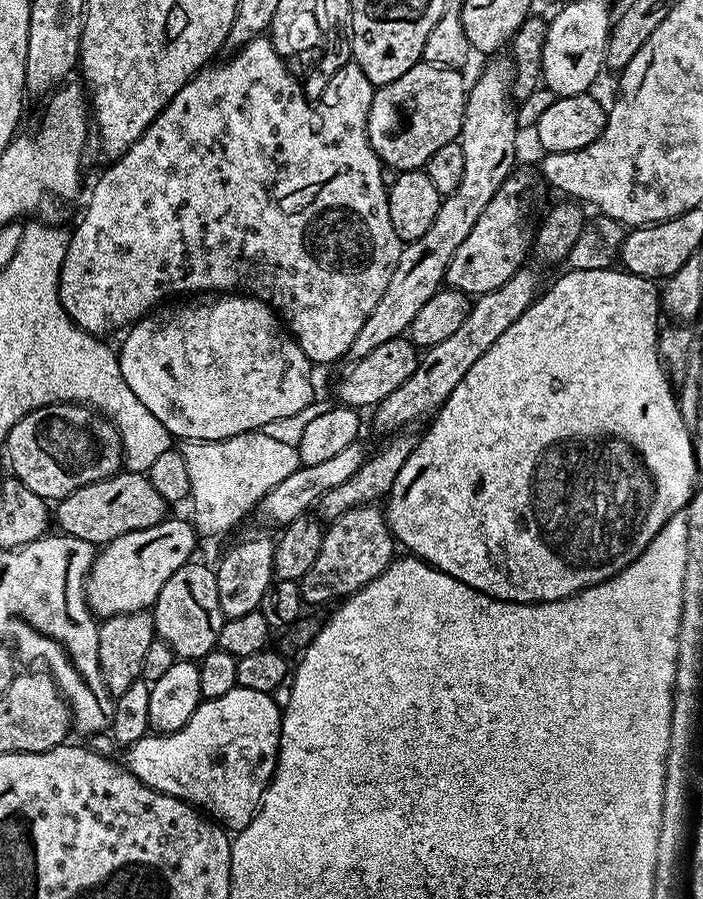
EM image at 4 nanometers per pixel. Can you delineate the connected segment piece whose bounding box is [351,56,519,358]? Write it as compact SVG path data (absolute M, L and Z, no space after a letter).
M501 56L493 57L484 68L478 80L469 87L467 105L464 108L463 130L460 131L459 144L462 146L465 169L462 181L456 190L443 197L438 214L425 234L401 247L398 266L390 276L390 282L378 298L378 306L366 318L358 338L354 338L351 355L359 358L370 354L374 346L382 342L401 339L414 322L418 310L430 302L435 292L443 287L446 266L453 257L454 250L470 234L482 210L490 198L501 188L505 178L513 173L516 158L516 111L511 99L512 63Z

